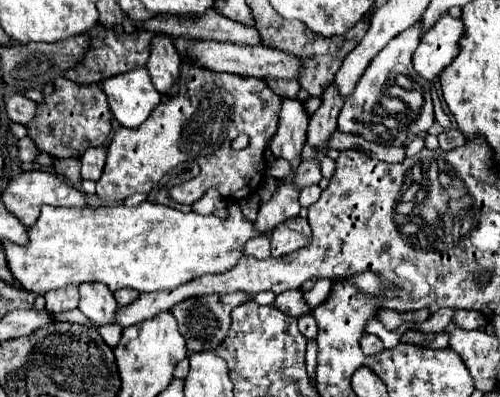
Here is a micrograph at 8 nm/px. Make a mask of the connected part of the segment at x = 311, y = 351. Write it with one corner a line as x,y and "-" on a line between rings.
311,339
311,341
307,341
307,373
309,373
309,377
311,379
315,379
315,367
317,367
317,343
315,343
315,339

